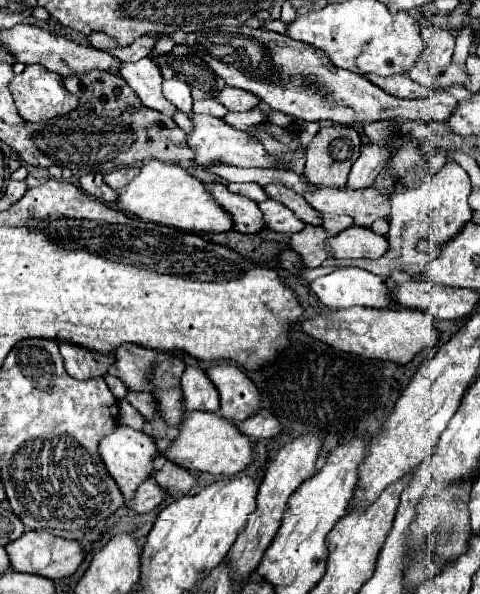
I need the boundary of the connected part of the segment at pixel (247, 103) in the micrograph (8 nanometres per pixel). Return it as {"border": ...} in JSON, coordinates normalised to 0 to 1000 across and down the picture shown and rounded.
{"border":[[[469,145],[469,152],[460,152],[452,165],[465,172],[465,178],[477,178],[477,185],[494,185],[494,189],[527,185],[540,175],[540,162],[531,162],[515,152],[477,148],[477,145]]]}

